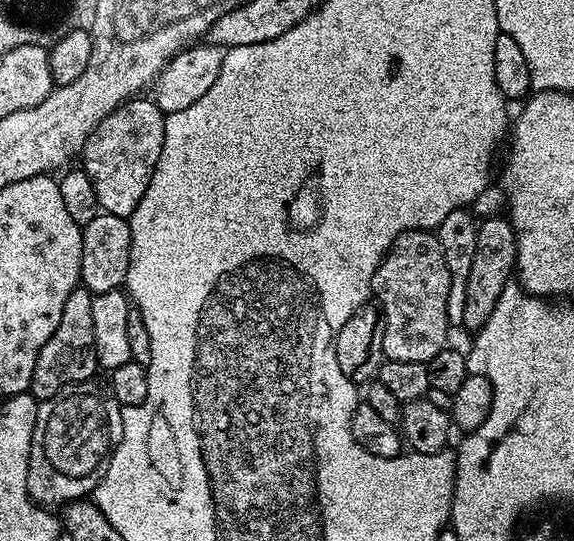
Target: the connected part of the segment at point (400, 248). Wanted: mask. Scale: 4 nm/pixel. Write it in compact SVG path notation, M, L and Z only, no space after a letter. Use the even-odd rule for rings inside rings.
M411 229L398 235L398 239L394 239L394 243L388 248L388 252L374 271L371 296L379 301L384 312L382 351L387 360L427 363L449 344L450 326L446 315L446 299L450 299L450 267L446 267L446 259L442 255L440 240L436 238L435 232L427 229Z

